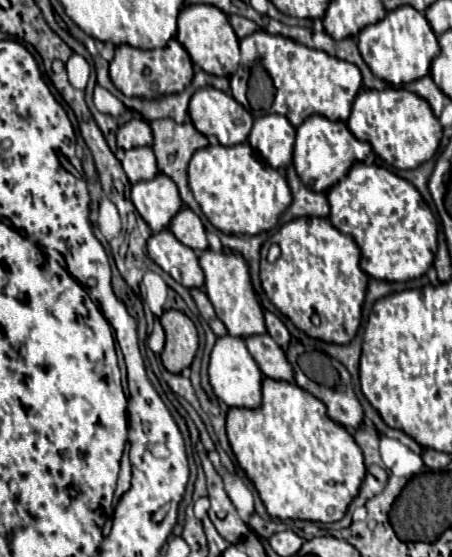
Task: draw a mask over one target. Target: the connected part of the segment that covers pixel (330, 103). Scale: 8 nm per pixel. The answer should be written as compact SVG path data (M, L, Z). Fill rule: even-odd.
M265 30L245 36L240 40L240 50L241 53L257 53L255 60L261 60L261 66L269 72L275 84L273 112L285 116L295 128L311 114L321 114L329 120L347 120L351 104L361 90L361 76L355 64L335 60L325 52L311 50L283 36L267 34Z

